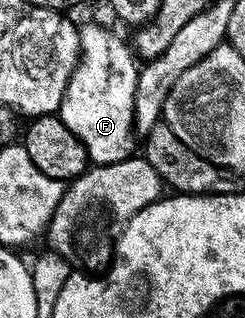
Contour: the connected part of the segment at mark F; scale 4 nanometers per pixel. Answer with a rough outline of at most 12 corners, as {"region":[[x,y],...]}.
{"region":[[83,23],[62,121],[91,165],[136,152],[131,45]]}

